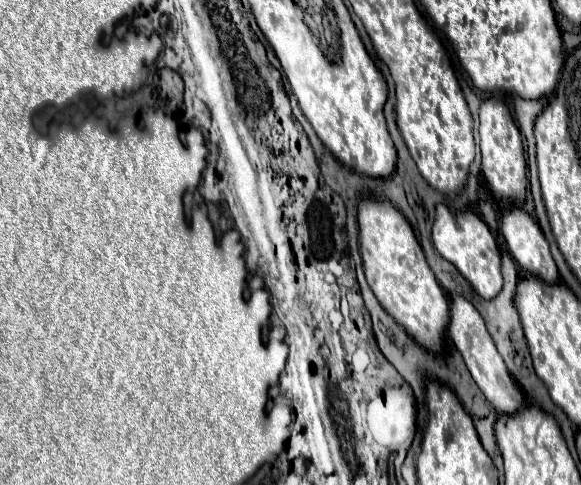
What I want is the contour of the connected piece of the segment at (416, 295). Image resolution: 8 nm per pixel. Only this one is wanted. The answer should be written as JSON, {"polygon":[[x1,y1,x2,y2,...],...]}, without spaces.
{"polygon":[[364,199,358,207,358,227,364,273,376,299,418,345,438,353,442,349,444,329,448,325,448,299,444,289,436,283,410,223,390,203]]}

